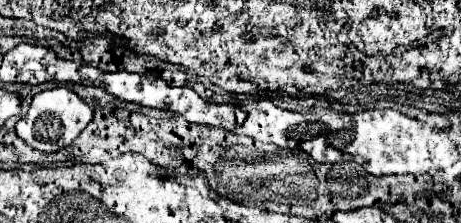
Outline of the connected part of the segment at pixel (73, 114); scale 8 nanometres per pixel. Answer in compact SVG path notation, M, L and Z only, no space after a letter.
M60 85L34 95L26 117L16 123L16 133L34 149L54 153L58 149L68 147L86 129L92 117L94 117L92 107L86 105L72 89L68 89L66 85Z

